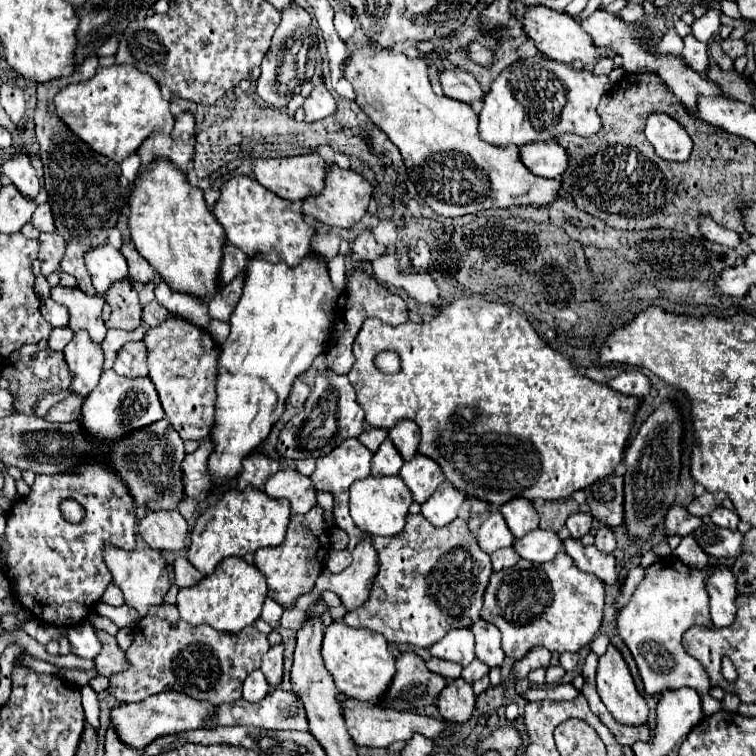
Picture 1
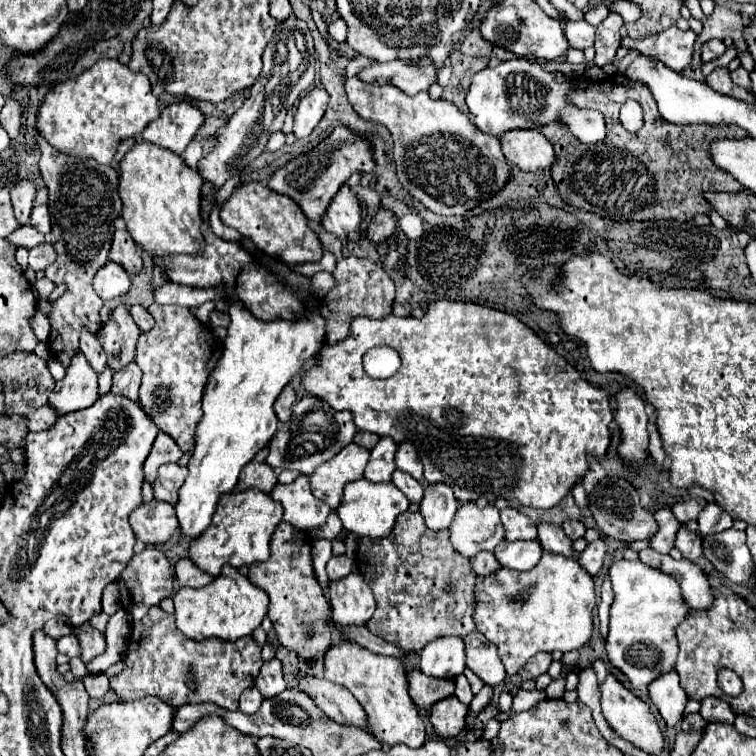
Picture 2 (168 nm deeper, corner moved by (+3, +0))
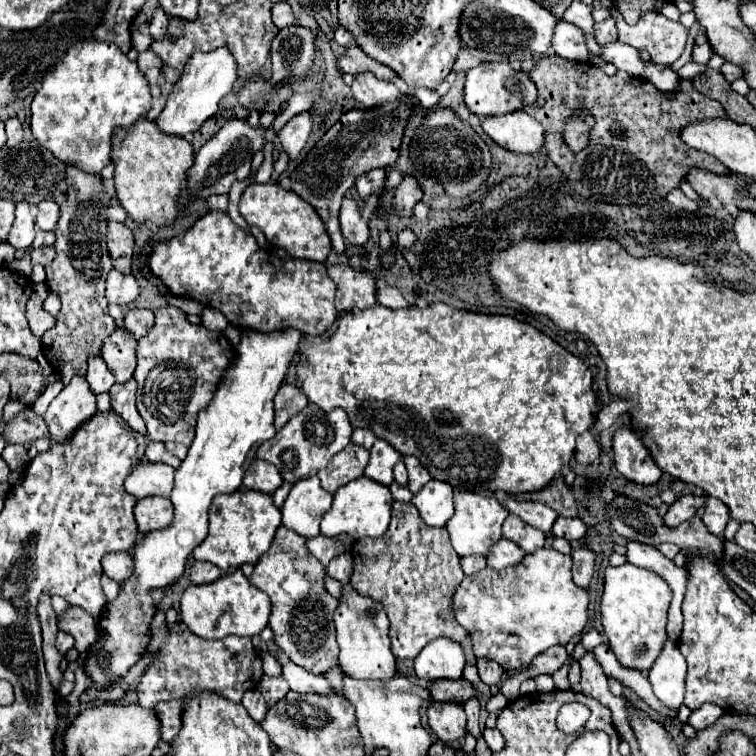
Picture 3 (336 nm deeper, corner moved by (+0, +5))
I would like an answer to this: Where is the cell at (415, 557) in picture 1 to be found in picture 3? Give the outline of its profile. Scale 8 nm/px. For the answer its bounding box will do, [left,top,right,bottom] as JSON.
[350,501,468,658]

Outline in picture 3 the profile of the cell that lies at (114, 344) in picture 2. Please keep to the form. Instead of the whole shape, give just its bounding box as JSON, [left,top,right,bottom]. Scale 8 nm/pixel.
[102,328,136,384]

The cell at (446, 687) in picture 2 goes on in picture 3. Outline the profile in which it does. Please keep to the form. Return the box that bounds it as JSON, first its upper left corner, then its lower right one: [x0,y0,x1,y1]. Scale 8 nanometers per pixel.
[430,678,478,704]

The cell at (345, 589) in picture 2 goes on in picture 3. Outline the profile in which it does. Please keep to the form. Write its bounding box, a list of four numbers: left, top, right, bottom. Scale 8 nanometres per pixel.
[334,584,396,680]

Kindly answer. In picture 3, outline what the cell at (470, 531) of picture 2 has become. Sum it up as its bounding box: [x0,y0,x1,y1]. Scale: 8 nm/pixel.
[446,492,508,556]

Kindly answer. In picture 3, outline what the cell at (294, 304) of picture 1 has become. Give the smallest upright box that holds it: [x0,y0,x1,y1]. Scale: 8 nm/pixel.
[84,330,302,690]

